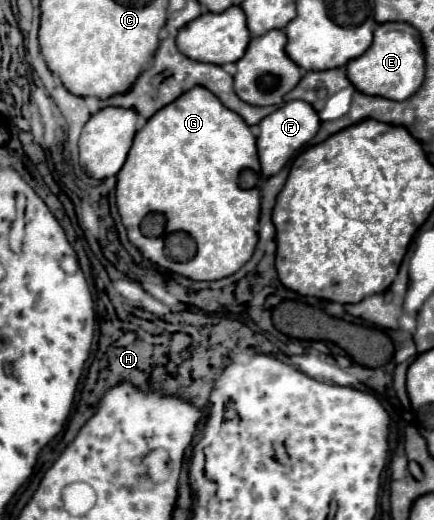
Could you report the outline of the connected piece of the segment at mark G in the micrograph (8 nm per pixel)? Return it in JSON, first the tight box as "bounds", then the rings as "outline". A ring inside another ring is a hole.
{"bounds":[116,87,261,281],"outline":[[[195,87],[183,93],[179,99],[159,109],[133,139],[133,147],[127,155],[123,169],[117,173],[116,202],[127,227],[127,237],[139,247],[143,257],[169,269],[173,273],[185,275],[195,281],[213,281],[237,273],[253,255],[257,245],[257,223],[261,211],[261,195],[257,187],[259,181],[259,157],[255,147],[255,135],[249,125],[205,87]],[[151,211],[167,215],[165,233],[189,233],[197,243],[197,255],[187,263],[177,263],[165,253],[165,236],[148,238],[139,233],[139,223]]]}

